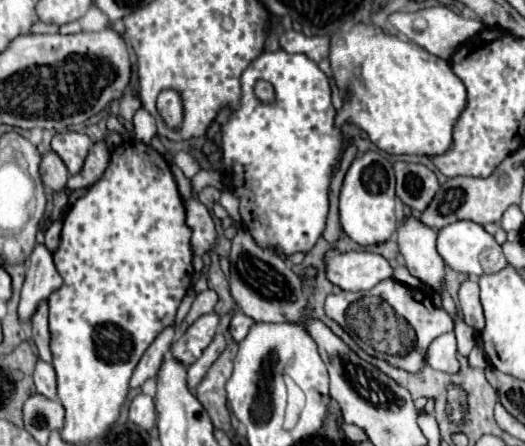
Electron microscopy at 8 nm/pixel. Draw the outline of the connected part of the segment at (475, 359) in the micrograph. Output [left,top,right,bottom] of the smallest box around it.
[468,343,489,368]

